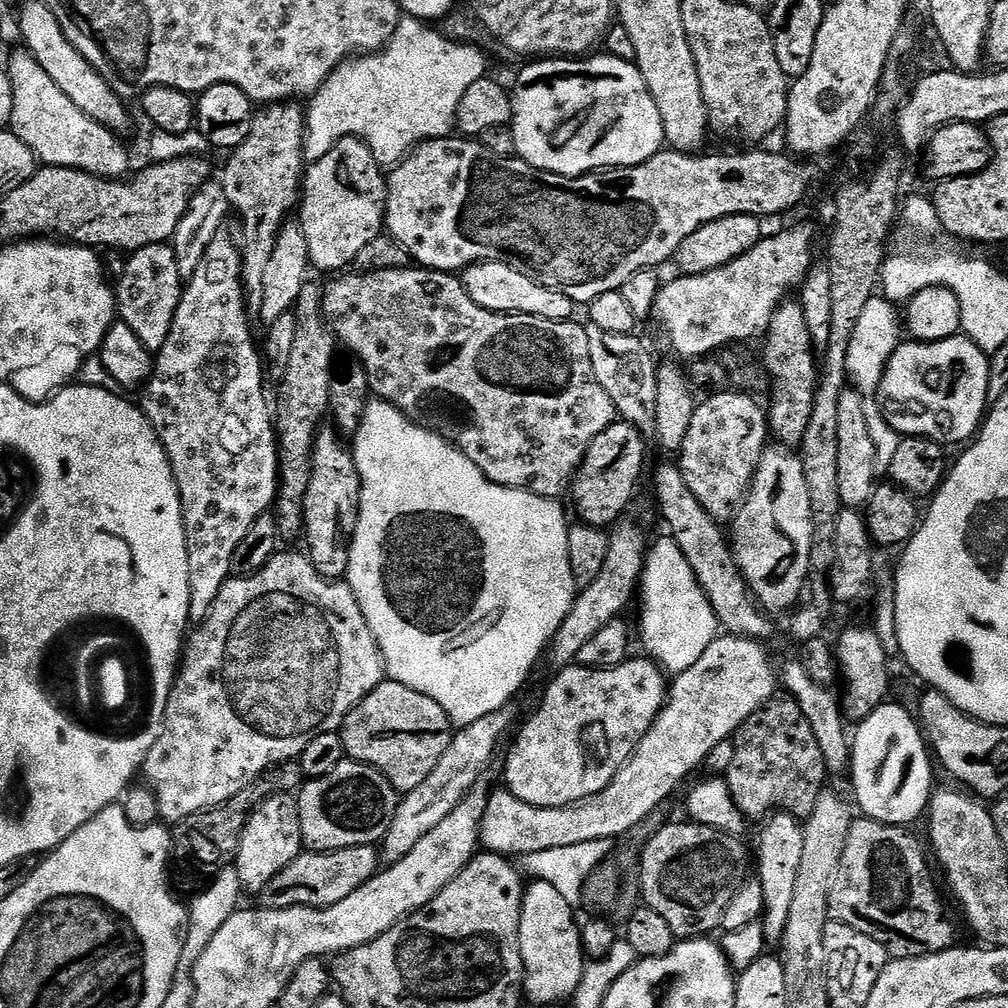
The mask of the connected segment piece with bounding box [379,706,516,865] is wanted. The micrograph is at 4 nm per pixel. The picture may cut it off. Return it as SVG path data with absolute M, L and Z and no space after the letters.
M500 708L494 714L486 714L486 718L478 718L478 722L470 722L470 726L459 729L453 735L450 746L446 746L446 754L438 758L438 766L430 770L430 778L426 778L422 786L414 786L414 790L403 793L390 822L390 830L384 835L379 849L385 865L396 864L406 858L406 854L410 854L410 850L414 850L414 846L418 846L418 842L422 842L434 826L438 826L438 822L445 820L464 801L465 794L481 781L483 776L480 775L491 762L496 747L503 742L508 731L513 731L512 723L516 720L514 708Z

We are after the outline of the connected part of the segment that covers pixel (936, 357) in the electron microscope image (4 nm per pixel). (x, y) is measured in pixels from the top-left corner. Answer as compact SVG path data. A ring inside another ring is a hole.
M963 334L945 340L902 342L884 367L879 411L901 437L924 436L941 446L963 445L975 437L990 404L989 363L989 353Z

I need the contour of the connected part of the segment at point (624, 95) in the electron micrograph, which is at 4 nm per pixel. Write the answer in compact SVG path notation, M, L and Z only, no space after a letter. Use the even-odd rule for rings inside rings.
M592 54L587 58L540 58L529 63L532 64L529 68L521 70L520 77L516 80L516 92L514 88L511 93L512 122L510 127L514 138L514 146L516 147L516 156L525 160L532 168L536 168L540 172L558 174L559 176L584 176L587 172L597 170L629 168L630 166L645 164L647 160L652 156L657 156L665 147L664 127L662 126L662 118L658 114L658 106L654 106L654 98L635 64L622 62L618 58L607 54L596 55Z

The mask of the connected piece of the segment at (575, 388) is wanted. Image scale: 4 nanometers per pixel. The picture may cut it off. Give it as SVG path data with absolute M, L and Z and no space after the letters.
M409 266L409 267L407 267L407 268L387 268L387 269L386 269L386 270L382 270L382 271L381 271L381 272L366 272L366 273L363 273L363 274L355 274L355 275L356 275L356 276L344 276L344 275L341 275L341 276L340 276L340 277L339 277L339 278L336 278L336 279L340 279L340 278L341 278L341 280L336 280L336 281L334 281L334 282L333 282L333 284L332 284L332 285L330 285L330 286L329 286L329 288L327 288L327 287L325 287L325 288L324 288L324 289L323 289L323 293L324 293L324 319L325 319L325 321L326 321L326 324L327 324L327 327L328 327L328 328L329 328L329 329L331 329L331 331L332 331L332 332L333 332L333 333L334 333L334 336L335 336L335 339L336 339L336 340L337 340L337 341L339 341L339 343L340 343L340 340L341 340L341 342L342 342L342 343L344 343L344 344L345 344L345 346L346 346L346 347L348 347L348 348L349 348L349 350L350 350L350 351L352 351L352 352L353 352L353 354L354 354L354 355L356 355L356 356L353 356L353 357L355 357L355 359L356 359L356 360L357 360L357 361L358 361L358 363L359 363L359 364L361 364L361 366L363 366L363 367L364 367L364 370L365 370L365 372L366 372L366 374L367 374L367 375L368 375L368 386L369 386L369 389L370 389L370 392L371 392L371 395L372 395L372 396L373 396L373 397L376 397L376 398L379 398L379 399L382 399L382 400L385 400L385 401L386 401L386 402L387 402L387 404L392 404L392 405L393 405L393 406L395 406L395 408L397 408L397 410L398 410L398 411L399 411L399 412L401 412L401 413L402 413L402 414L403 414L403 415L404 415L404 416L406 416L406 417L408 417L408 419L410 419L410 420L412 420L412 421L414 421L414 422L415 422L415 423L416 423L416 424L419 424L419 425L420 425L420 427L422 427L422 428L431 428L431 429L432 429L432 431L433 431L433 432L439 432L439 433L440 433L440 435L441 435L441 436L443 436L443 437L444 437L444 439L446 439L446 440L449 440L449 441L450 441L450 443L452 443L452 445L454 445L454 446L455 446L455 447L456 447L456 448L459 448L459 449L460 449L460 452L461 452L461 453L462 453L462 454L466 454L466 458L470 458L470 462L474 462L474 466L478 466L478 470L482 470L482 474L483 474L483 475L484 475L484 476L485 476L485 478L487 478L487 480L489 480L489 481L490 481L490 482L494 482L494 483L495 483L495 484L497 484L497 485L498 485L498 486L506 486L506 487L507 487L507 488L517 488L517 489L518 489L518 490L526 490L526 491L527 491L527 492L533 492L533 493L534 493L534 494L538 494L538 495L539 495L539 496L545 496L545 498L546 498L546 499L547 499L547 500L560 500L560 499L561 499L561 497L563 497L563 495L562 495L562 494L563 494L563 492L564 492L564 495L565 495L565 493L567 493L567 492L568 492L568 491L569 491L569 489L571 489L571 486L572 486L572 481L573 481L573 480L575 480L575 479L576 479L576 474L577 474L577 472L579 472L579 470L580 470L580 465L581 465L581 464L583 464L583 463L584 463L584 459L585 459L585 458L586 458L586 450L587 450L587 449L588 449L588 447L589 447L589 446L590 446L590 442L594 442L594 438L598 438L598 434L602 434L602 430L606 430L606 429L607 429L607 428L609 428L609 426L610 426L610 425L612 425L612 424L614 424L614 423L617 423L617 420L618 420L618 417L617 417L617 415L616 415L616 407L615 407L615 406L614 406L614 402L610 402L610 394L606 394L606 390L602 390L602 386L601 386L601 385L600 385L600 383L599 383L599 382L598 382L598 378L594 378L594 370L593 370L593 369L592 369L592 363L591 363L591 362L590 362L590 342L589 342L589 341L588 341L588 330L587 330L587 327L585 327L585 325L584 325L584 324L583 324L583 323L582 323L582 324L581 324L581 325L580 325L580 324L576 324L576 323L577 323L577 322L573 322L573 321L572 321L572 320L547 320L547 319L546 319L546 318L538 318L538 317L537 317L537 316L508 316L508 315L507 315L507 314L506 314L506 313L504 313L504 312L491 312L491 311L490 311L490 310L486 310L486 309L485 309L485 308L483 308L483 307L482 307L482 306L478 306L478 305L477 305L477 304L476 304L476 303L475 303L475 302L474 302L474 298L470 298L470 294L469 294L469 293L468 293L468 292L467 292L467 291L466 291L466 289L464 289L464 285L463 285L463 283L461 283L461 281L460 281L460 280L459 280L459 279L457 279L457 277L456 277L456 276L455 276L455 275L453 275L453 273L451 273L451 272L434 272L434 271L432 271L432 269L431 269L431 268L422 268L422 267L419 267L419 266Z

